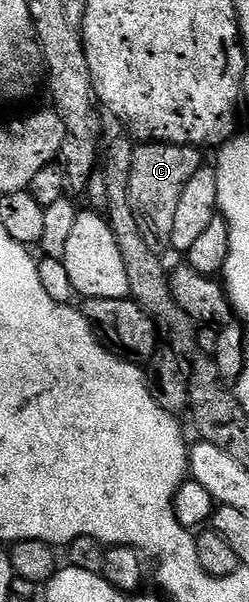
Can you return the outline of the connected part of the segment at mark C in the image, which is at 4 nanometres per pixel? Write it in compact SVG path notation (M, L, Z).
M143 142L135 149L132 174L129 178L129 202L145 242L155 253L168 251L177 202L181 202L181 190L185 190L189 178L193 178L193 174L197 174L201 167L199 156L200 149L181 144Z

